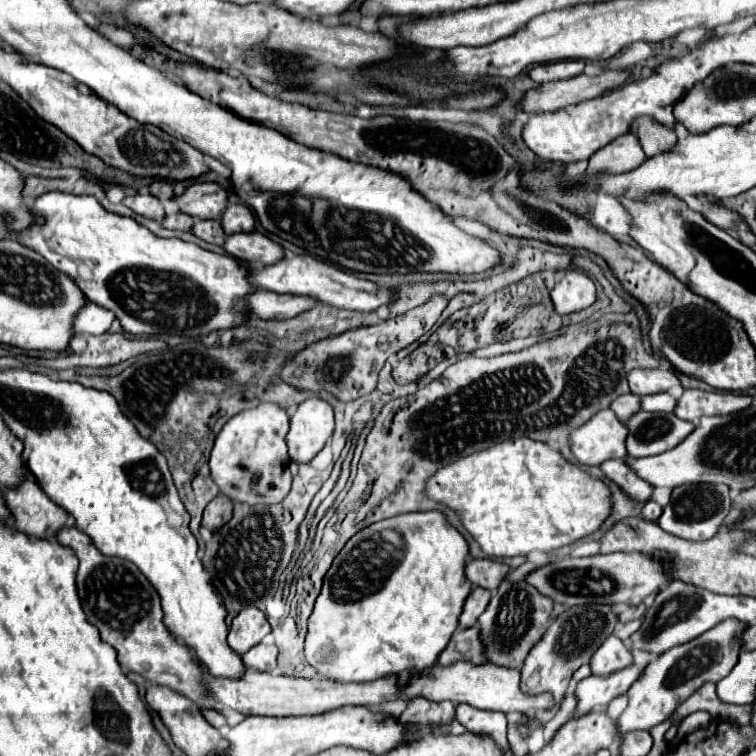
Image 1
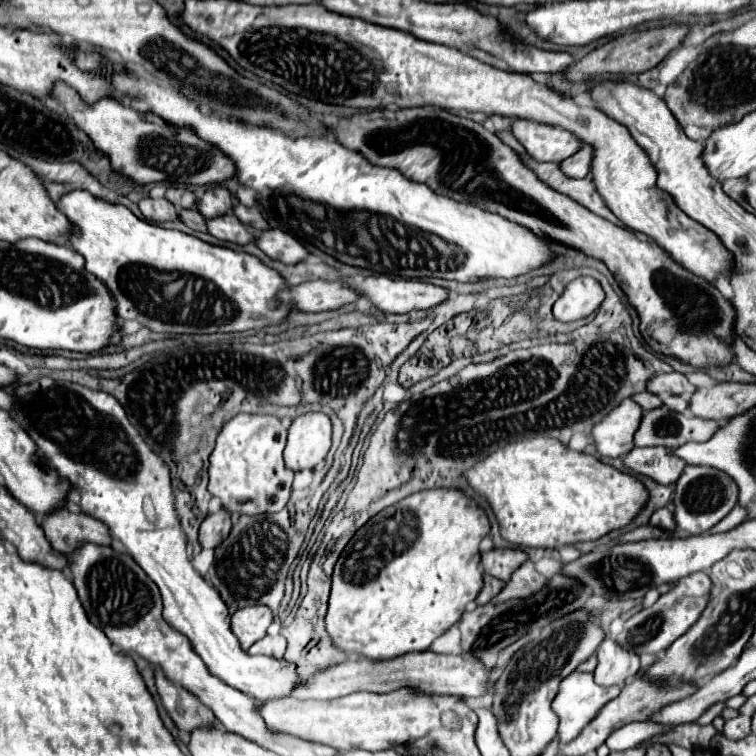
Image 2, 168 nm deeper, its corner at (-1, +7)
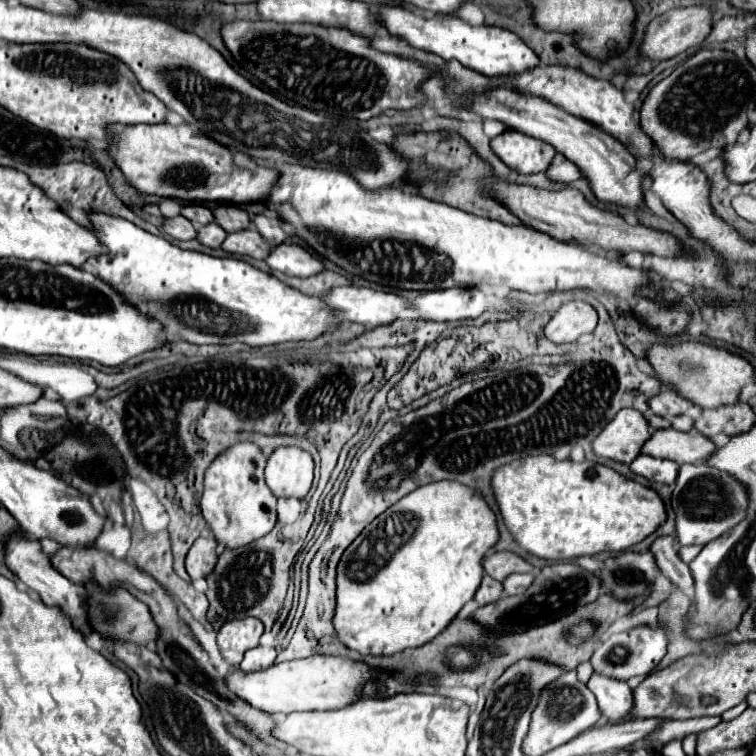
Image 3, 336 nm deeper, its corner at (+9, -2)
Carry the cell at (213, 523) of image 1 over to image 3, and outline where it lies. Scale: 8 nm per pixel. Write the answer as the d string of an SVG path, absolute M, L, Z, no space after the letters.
M200 537L194 541L188 557L186 557L186 571L192 579L202 579L210 575L216 567L218 559L218 543L214 537Z

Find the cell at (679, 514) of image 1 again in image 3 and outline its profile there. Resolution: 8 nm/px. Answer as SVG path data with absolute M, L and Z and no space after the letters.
M688 463L680 467L672 495L672 509L676 513L676 533L680 545L704 547L744 519L748 509L748 491L726 471L716 471L716 467L708 467L706 463Z

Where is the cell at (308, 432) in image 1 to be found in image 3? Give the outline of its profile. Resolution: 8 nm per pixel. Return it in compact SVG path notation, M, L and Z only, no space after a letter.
M278 447L266 463L266 483L280 497L304 499L312 487L314 461L298 447Z

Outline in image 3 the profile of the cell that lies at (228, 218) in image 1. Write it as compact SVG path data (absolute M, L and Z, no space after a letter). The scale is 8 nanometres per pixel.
M254 215L252 217L254 227L258 229L258 233L272 245L276 247L276 243L284 243L290 239L290 235L282 229L284 223L280 223L280 219L268 219L264 215Z

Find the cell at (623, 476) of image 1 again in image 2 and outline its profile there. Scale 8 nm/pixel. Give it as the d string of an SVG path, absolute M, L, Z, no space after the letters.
M634 448L622 458L624 466L636 474L648 476L658 484L674 484L684 468L684 462L670 454L668 448Z

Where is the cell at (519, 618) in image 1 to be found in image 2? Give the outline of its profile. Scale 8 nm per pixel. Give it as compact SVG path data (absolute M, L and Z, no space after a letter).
M528 560L524 562L514 574L512 578L504 584L504 588L498 592L498 596L494 596L490 600L490 604L502 604L514 598L530 598L530 594L536 594L538 590L542 590L542 586L546 586L546 576L542 576L540 572L536 572L534 564Z

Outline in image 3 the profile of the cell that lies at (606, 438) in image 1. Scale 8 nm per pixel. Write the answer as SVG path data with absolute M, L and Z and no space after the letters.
M622 409L594 439L592 447L598 457L632 463L640 455L640 447L652 433L648 421L636 409Z

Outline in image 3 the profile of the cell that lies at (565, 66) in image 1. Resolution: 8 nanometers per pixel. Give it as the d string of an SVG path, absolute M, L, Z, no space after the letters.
M380 5L378 13L380 13L382 25L392 35L406 39L412 47L432 51L432 53L440 55L444 61L456 59L464 67L474 69L486 77L520 73L520 71L536 67L540 63L538 57L534 55L534 51L530 47L526 47L518 35L514 35L512 31L500 29L500 27L488 27L488 25L474 27L458 17L448 17L444 21L436 21L436 19L428 19L412 9L400 7L400 5Z

